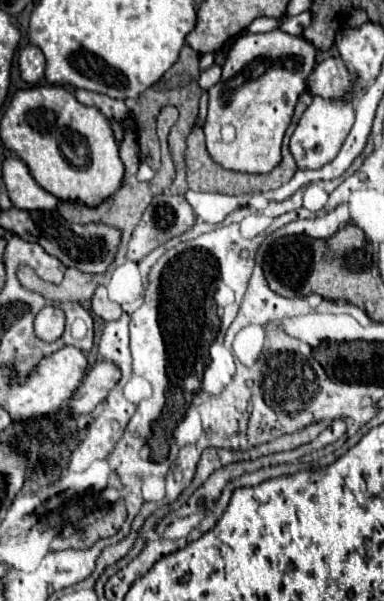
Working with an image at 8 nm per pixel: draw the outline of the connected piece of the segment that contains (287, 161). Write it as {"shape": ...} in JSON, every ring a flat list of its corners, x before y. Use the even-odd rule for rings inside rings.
{"shape":[[303,93,298,99,298,104,295,107,292,121,285,133,281,148,281,163,263,175,251,175,251,173,237,173,237,171,229,171,229,169,221,169,221,165,217,165,217,161,213,161,213,157,209,157,207,149,205,149,205,135,203,135,203,127,201,125,193,125,189,137,187,137,187,149,185,149,185,165,187,165,187,185,193,191,213,191,213,193,225,193,225,195,243,195,243,193,259,193,259,191,269,191,273,187,279,187,283,183,287,183,295,171,297,165,289,153,289,139,297,126,297,123,303,114,303,111,309,107,311,103,311,95]]}

